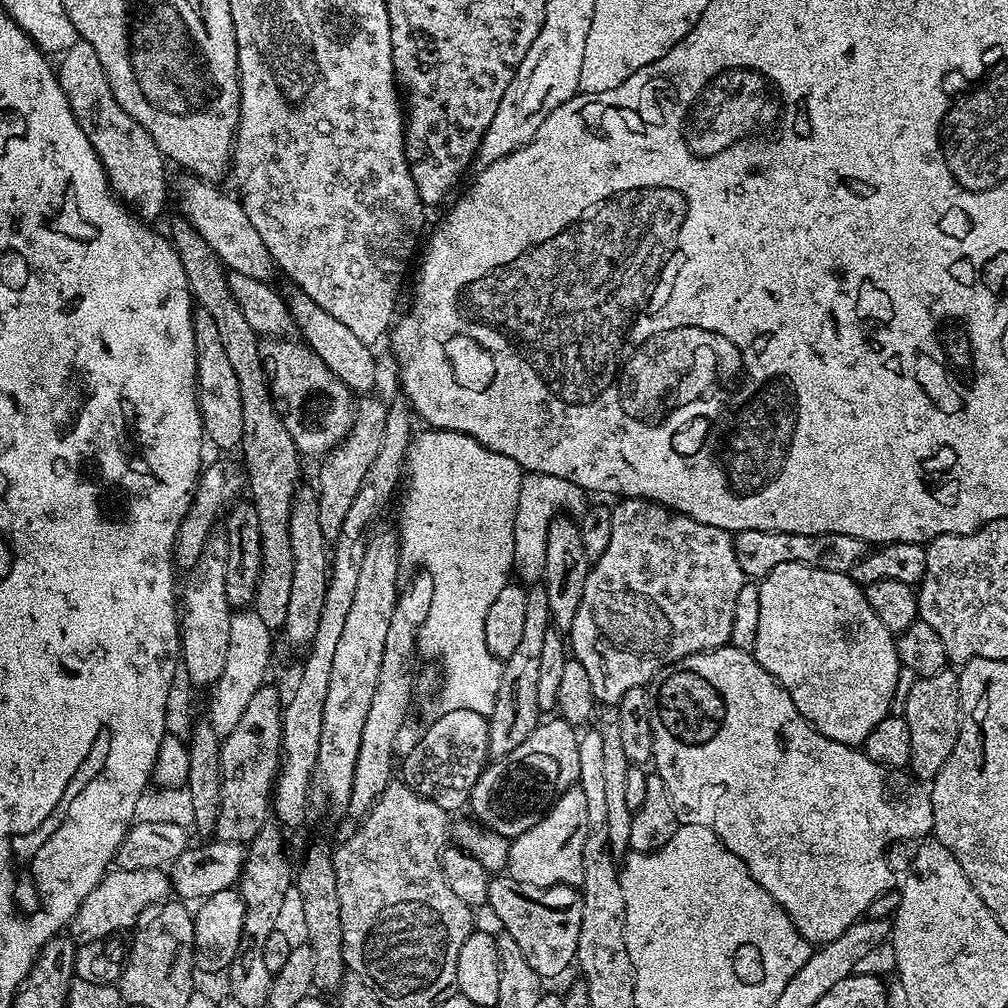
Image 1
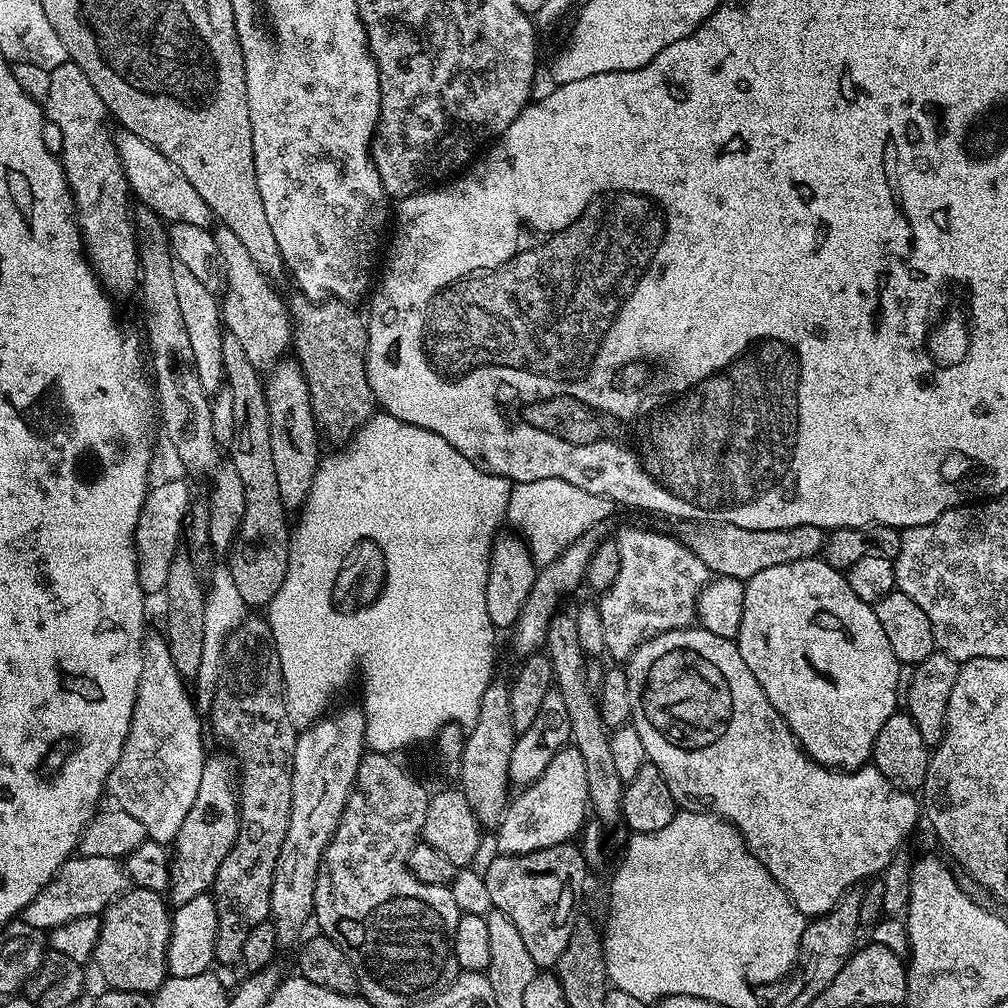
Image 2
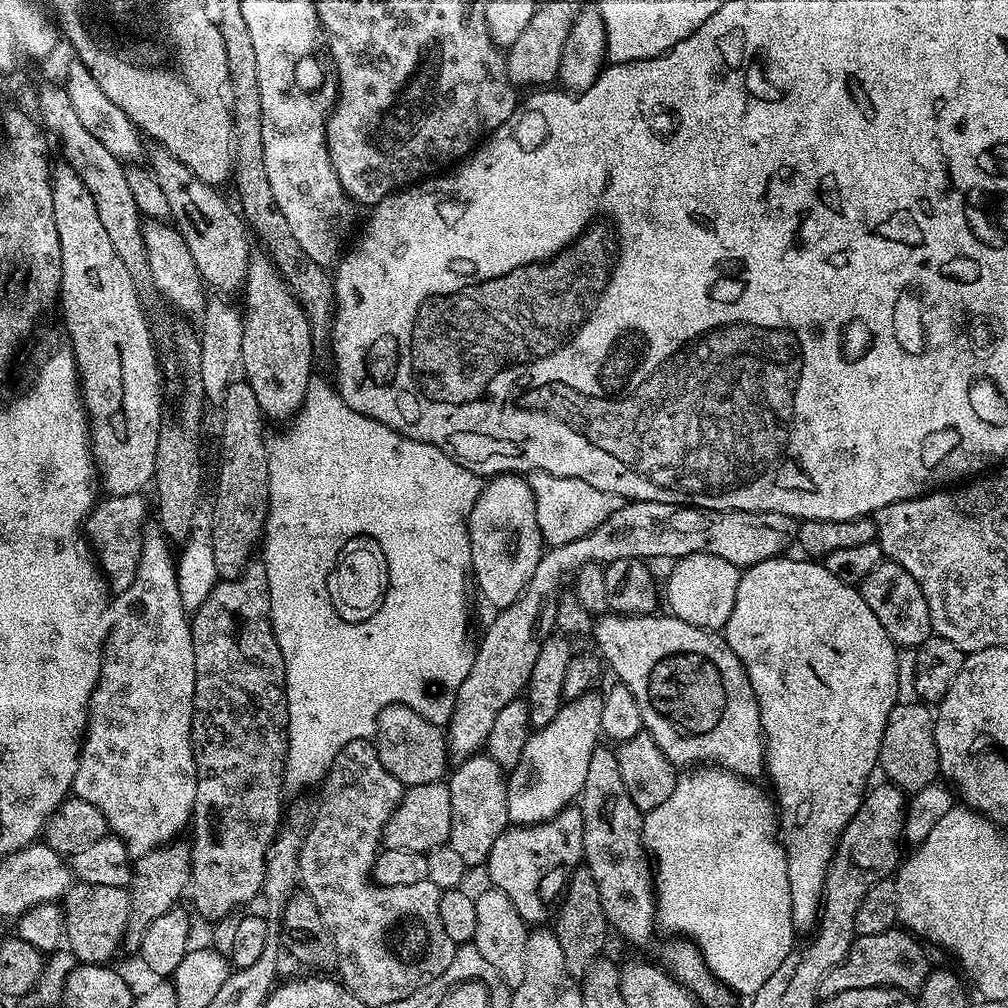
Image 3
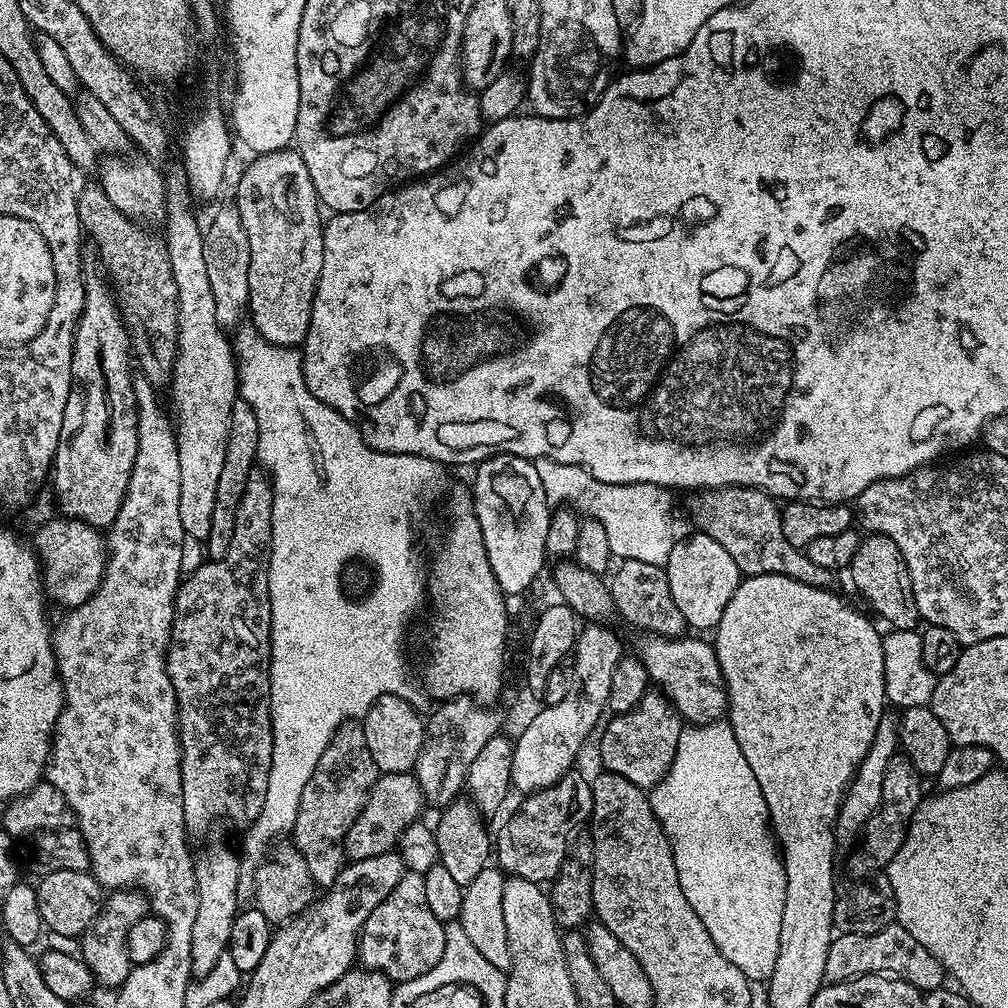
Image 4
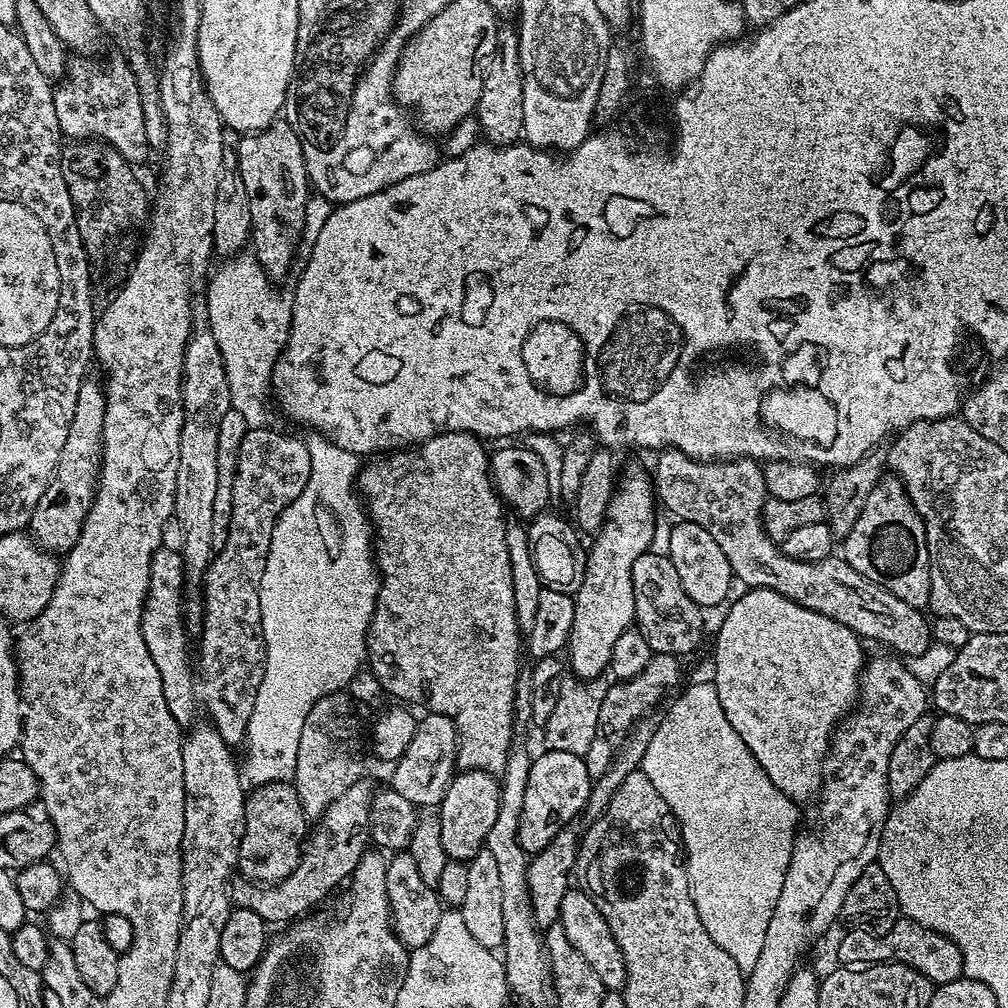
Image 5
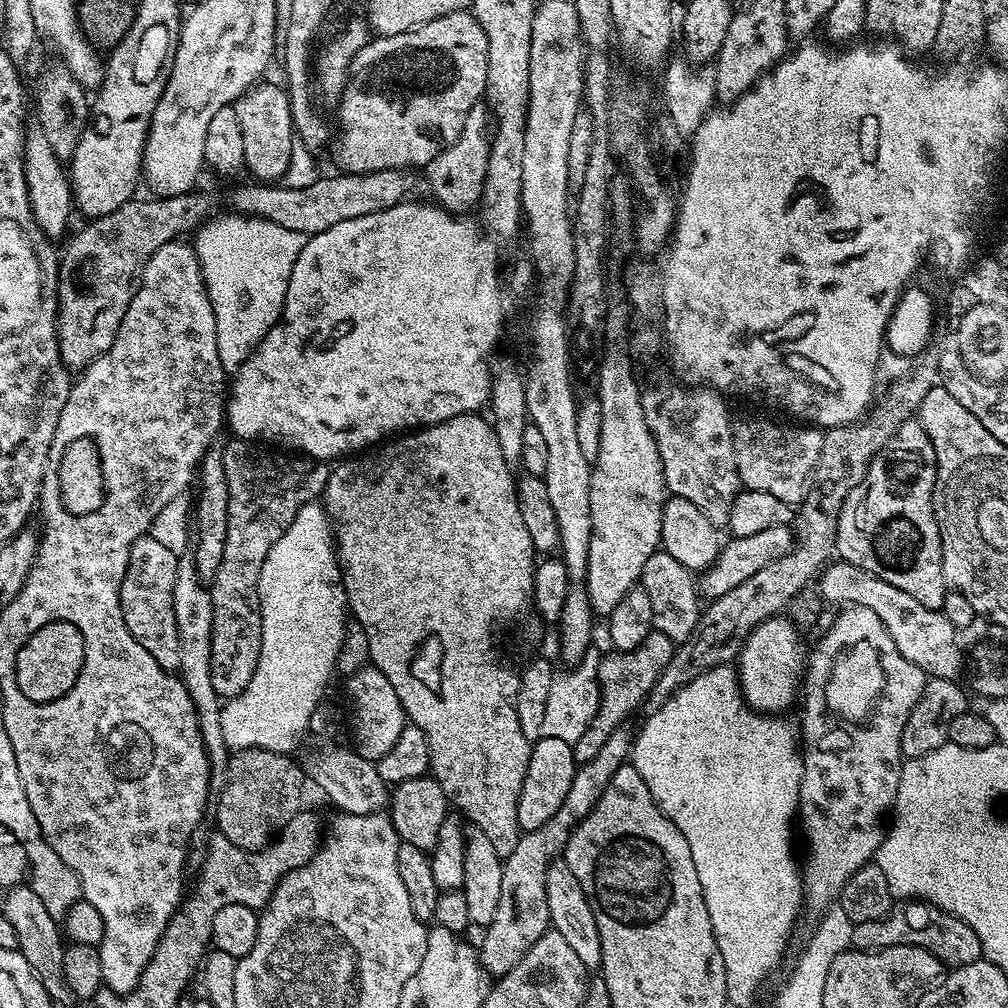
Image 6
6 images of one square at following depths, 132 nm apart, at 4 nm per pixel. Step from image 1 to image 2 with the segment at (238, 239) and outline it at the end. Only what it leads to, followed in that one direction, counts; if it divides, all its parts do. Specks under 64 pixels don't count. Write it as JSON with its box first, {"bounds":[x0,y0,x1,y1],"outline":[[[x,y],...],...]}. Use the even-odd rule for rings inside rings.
{"bounds":[116,131,214,227],"outline":[[[123,131],[116,141],[129,189],[143,207],[151,209],[159,218],[170,224],[178,222],[200,227],[211,225],[214,217],[208,204],[165,155],[158,153],[154,146],[150,146],[133,132]]]}

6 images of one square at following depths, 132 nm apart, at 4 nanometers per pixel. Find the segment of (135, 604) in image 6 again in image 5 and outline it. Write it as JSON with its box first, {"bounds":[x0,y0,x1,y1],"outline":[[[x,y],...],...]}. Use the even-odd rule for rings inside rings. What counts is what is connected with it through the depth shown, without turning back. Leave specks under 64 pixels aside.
{"bounds":[140,546,197,726],"outline":[[[161,546],[150,562],[148,598],[144,601],[140,625],[142,636],[146,638],[146,650],[150,650],[150,658],[154,658],[154,666],[158,666],[158,678],[162,678],[162,694],[166,698],[166,706],[170,706],[170,714],[174,714],[174,718],[181,726],[188,726],[197,717],[195,718],[196,688],[192,685],[188,640],[184,637],[184,632],[186,633],[186,621],[182,611],[182,601],[186,596],[184,588],[186,589],[186,573],[183,555]]]}

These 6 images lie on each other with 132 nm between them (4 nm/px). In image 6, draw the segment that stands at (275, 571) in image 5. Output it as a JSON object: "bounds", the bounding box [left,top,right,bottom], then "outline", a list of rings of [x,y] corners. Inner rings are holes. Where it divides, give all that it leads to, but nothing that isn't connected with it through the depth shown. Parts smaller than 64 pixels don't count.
{"bounds":[220,502,350,754],"outline":[[[313,502],[302,506],[302,510],[294,514],[294,522],[286,526],[286,534],[282,534],[282,538],[270,546],[270,554],[266,554],[266,562],[262,562],[258,590],[262,618],[258,666],[246,690],[231,697],[221,707],[220,717],[224,724],[222,738],[226,738],[229,750],[261,748],[288,754],[298,744],[296,724],[303,724],[306,728],[311,725],[312,715],[321,707],[324,687],[337,671],[336,659],[344,638],[346,617],[350,612],[348,596],[344,592],[344,577],[340,574],[340,561],[336,558],[332,521],[328,519],[323,503]]]}

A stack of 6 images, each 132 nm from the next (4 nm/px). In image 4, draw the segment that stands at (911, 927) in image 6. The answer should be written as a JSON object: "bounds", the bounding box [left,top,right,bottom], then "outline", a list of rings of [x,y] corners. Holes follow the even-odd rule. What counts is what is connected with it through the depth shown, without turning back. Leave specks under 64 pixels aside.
{"bounds":[824,922,946,993],"outline":[[[897,922],[886,929],[878,930],[877,933],[839,933],[826,954],[824,978],[829,984],[853,980],[855,976],[873,974],[895,976],[897,980],[910,982],[920,989],[921,993],[932,992],[935,988],[945,987],[946,984],[942,962],[938,962],[938,958],[934,958],[934,954],[930,954],[930,950],[926,950],[922,942],[914,939],[914,934],[910,934]]]}

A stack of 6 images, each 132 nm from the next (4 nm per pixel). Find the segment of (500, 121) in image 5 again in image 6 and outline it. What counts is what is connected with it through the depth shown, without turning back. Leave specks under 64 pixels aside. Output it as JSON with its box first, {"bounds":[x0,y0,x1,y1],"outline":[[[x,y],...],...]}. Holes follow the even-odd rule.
{"bounds":[423,103,493,214],"outline":[[[487,103],[475,104],[470,114],[466,116],[462,134],[449,148],[439,152],[423,169],[423,179],[432,187],[431,199],[450,213],[468,214],[475,204],[477,207],[481,203],[486,170],[490,166],[493,124],[492,113]]]}

